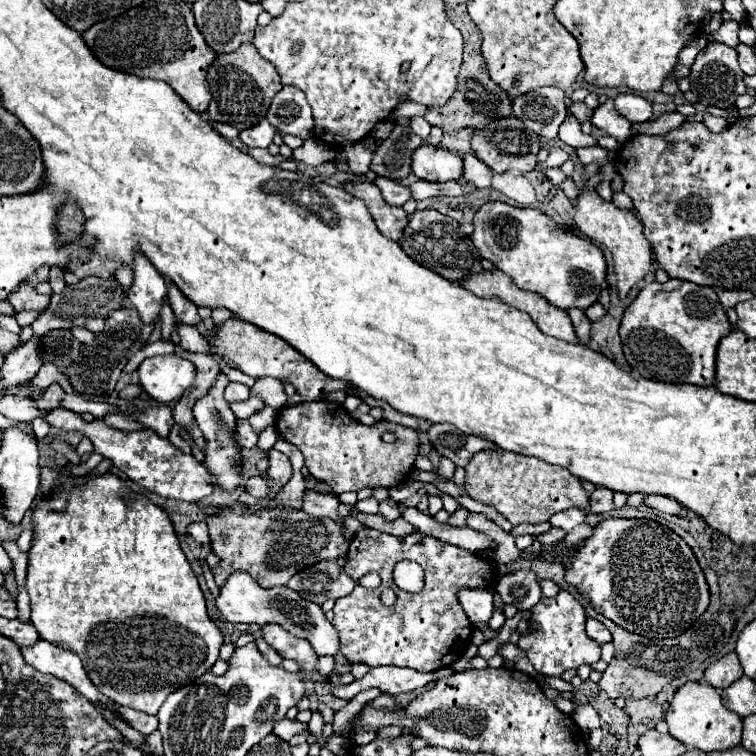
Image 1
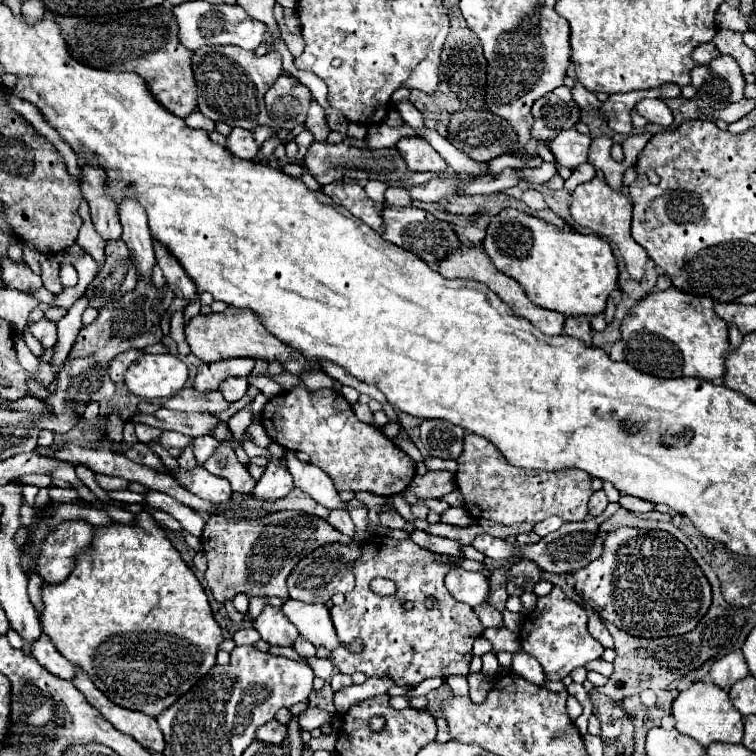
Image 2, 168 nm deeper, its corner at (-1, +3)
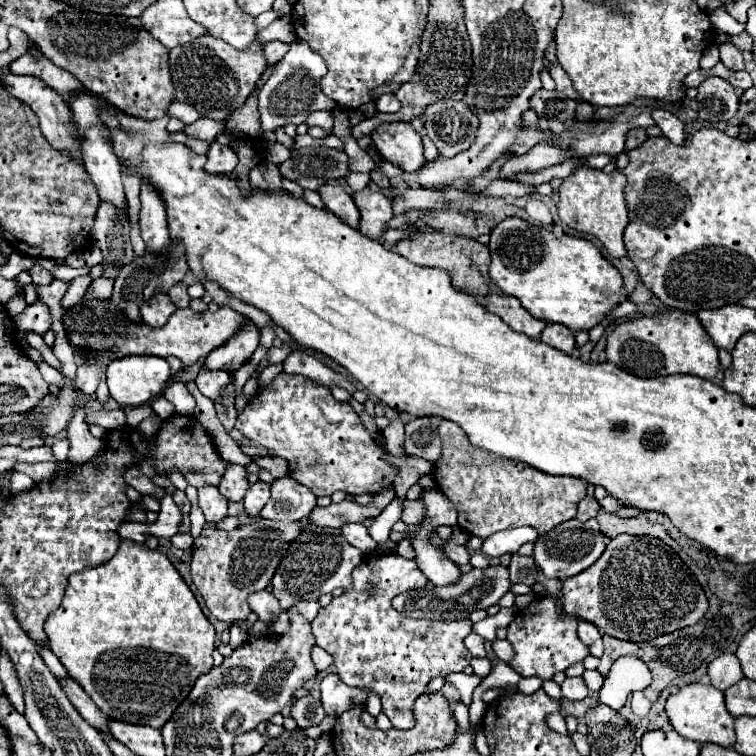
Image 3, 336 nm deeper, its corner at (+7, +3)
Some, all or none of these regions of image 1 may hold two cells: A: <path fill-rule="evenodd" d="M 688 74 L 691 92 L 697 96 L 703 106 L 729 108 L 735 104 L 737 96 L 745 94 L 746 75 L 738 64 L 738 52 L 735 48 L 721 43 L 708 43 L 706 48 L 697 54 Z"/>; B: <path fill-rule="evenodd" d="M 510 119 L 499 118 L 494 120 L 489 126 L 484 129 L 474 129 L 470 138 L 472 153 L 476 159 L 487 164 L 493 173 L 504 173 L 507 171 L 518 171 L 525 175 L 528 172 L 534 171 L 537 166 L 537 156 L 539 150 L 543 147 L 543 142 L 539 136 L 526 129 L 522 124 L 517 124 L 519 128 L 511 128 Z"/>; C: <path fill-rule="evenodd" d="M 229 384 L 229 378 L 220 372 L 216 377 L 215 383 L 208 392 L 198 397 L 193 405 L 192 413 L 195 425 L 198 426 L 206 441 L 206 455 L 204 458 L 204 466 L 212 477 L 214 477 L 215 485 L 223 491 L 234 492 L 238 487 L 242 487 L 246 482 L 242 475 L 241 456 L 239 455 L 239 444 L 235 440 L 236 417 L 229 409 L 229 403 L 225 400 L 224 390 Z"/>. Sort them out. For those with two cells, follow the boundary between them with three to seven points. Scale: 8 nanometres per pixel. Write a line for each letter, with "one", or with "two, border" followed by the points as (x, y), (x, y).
A: one
B: one
C: one

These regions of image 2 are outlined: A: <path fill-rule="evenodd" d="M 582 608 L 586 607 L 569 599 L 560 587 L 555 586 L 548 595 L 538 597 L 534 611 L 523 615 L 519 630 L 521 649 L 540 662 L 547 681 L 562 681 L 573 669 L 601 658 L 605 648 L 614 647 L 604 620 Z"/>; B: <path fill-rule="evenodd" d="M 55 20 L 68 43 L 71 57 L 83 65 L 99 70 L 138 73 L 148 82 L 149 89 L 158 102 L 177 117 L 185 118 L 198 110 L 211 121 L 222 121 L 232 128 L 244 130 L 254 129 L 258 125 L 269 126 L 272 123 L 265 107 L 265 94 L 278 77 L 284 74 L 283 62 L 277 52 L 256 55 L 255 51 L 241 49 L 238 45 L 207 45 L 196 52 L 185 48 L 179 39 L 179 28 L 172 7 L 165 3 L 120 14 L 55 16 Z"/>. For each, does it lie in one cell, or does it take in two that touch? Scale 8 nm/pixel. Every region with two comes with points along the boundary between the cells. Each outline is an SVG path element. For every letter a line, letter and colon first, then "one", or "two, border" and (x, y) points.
A: two, border (590, 613), (586, 622), (587, 631), (604, 648)
B: two, border (195, 52), (190, 60), (192, 75), (197, 89), (197, 109)

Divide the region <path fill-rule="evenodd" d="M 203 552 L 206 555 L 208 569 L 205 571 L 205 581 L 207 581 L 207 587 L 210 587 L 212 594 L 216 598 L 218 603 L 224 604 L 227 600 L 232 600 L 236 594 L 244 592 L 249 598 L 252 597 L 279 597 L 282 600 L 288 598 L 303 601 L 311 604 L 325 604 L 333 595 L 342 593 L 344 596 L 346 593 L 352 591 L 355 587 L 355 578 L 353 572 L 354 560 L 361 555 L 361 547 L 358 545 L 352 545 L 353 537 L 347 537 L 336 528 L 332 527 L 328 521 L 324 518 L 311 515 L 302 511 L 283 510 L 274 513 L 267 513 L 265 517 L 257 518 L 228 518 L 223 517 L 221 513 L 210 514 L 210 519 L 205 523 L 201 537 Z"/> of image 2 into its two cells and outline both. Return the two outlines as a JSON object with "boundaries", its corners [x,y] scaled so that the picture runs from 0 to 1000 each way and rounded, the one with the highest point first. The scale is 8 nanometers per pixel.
{"boundaries":[[[[389,675],[353,679],[351,684],[340,685],[302,685],[282,679],[263,712],[275,739],[271,769],[292,799],[319,783],[329,791],[369,790],[378,794],[382,791],[381,761],[398,739],[423,722],[443,718],[462,722],[467,718],[467,710],[450,705],[431,687]]],[[[437,720],[421,724],[397,741],[386,753],[380,765],[382,791],[411,799],[430,799],[440,787],[466,782],[470,776],[467,757],[468,741],[478,734],[474,721],[455,722],[454,720]]]]}

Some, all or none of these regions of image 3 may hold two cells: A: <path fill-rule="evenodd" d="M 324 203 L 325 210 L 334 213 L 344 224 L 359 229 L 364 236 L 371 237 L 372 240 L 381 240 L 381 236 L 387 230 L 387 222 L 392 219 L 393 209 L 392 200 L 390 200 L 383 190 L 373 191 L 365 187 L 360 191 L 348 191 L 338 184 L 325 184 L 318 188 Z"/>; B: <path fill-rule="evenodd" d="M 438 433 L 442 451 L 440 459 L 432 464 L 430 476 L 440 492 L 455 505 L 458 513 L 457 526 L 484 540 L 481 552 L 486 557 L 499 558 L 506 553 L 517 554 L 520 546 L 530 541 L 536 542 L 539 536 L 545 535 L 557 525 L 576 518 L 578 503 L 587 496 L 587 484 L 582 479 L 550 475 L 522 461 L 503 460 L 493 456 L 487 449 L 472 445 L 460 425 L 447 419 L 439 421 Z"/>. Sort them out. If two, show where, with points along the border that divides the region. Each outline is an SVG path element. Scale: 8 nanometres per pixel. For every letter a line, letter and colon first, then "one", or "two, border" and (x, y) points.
A: two, border (349, 191), (348, 194), (358, 212), (357, 227)
B: two, border (539, 535), (531, 526), (525, 525), (493, 532), (482, 539)

